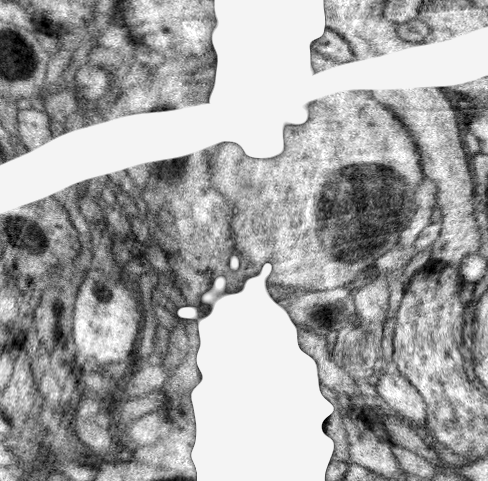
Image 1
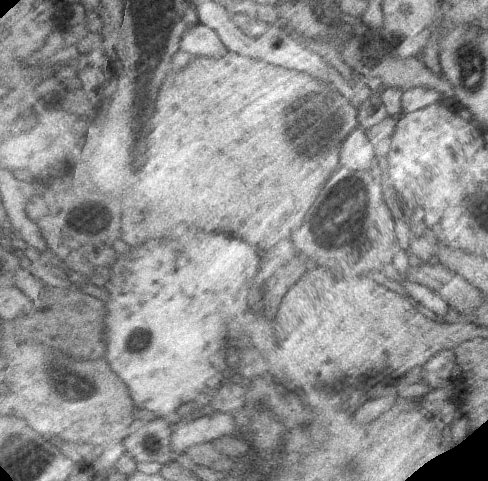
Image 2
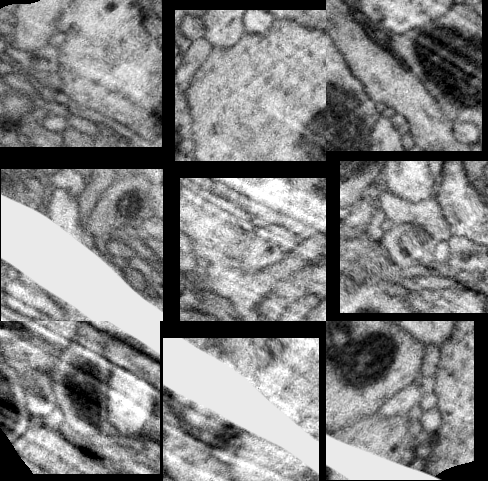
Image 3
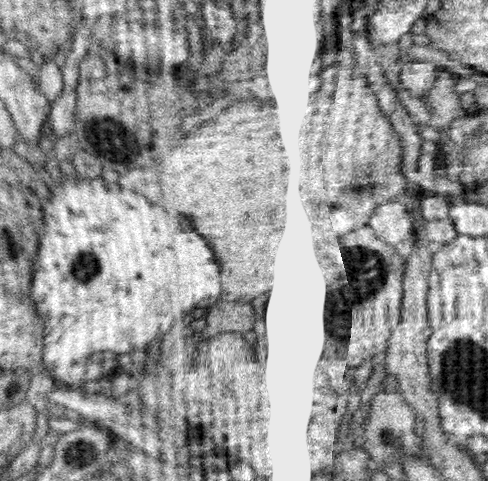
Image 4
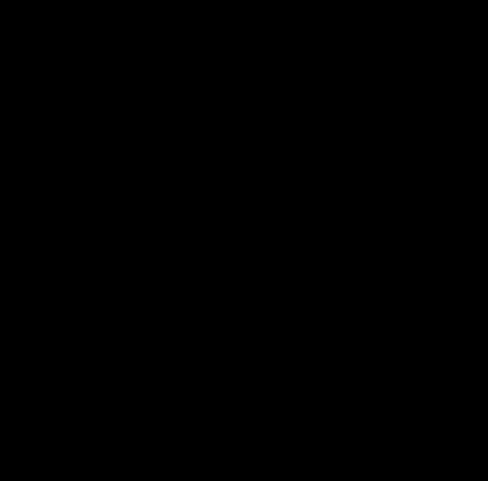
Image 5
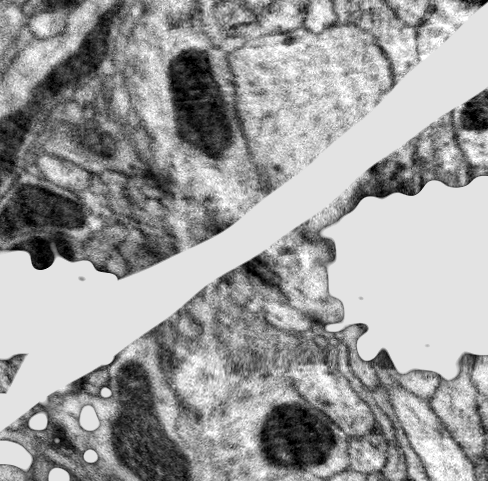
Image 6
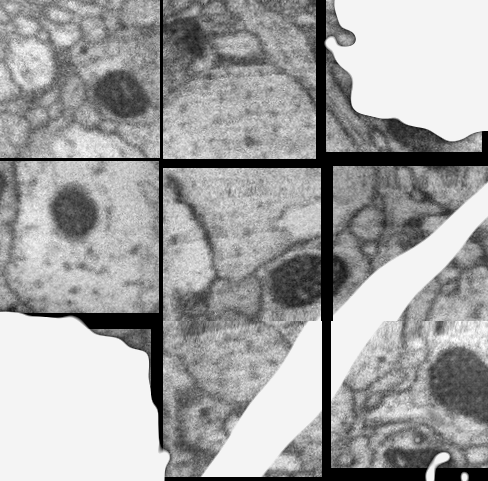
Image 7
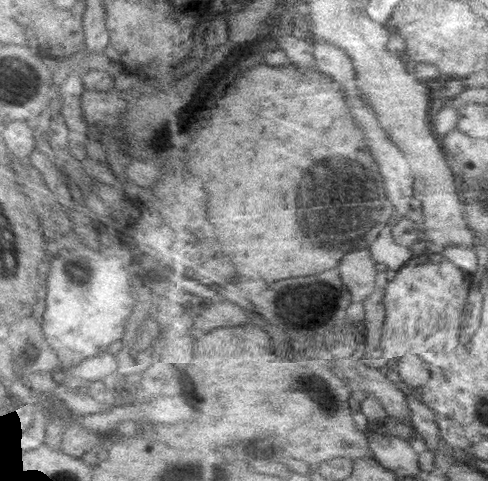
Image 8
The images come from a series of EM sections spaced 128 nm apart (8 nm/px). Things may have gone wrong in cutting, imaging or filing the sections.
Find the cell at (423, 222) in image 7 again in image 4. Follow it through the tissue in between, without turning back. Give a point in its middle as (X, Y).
(472, 220)

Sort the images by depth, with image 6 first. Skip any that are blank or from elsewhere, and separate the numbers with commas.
6, 3, 1, 8, 2, 4, 7

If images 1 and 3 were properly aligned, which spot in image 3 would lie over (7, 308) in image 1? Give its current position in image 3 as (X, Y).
(47, 437)

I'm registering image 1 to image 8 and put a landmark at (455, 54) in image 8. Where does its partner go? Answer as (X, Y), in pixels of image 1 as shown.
(484, 87)

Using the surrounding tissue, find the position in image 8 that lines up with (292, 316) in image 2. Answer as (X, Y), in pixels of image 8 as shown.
(210, 346)

